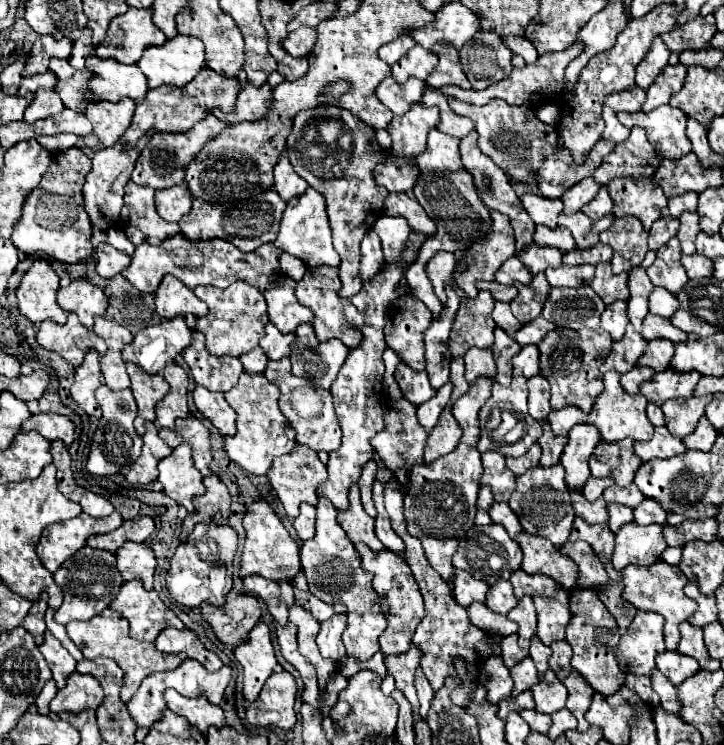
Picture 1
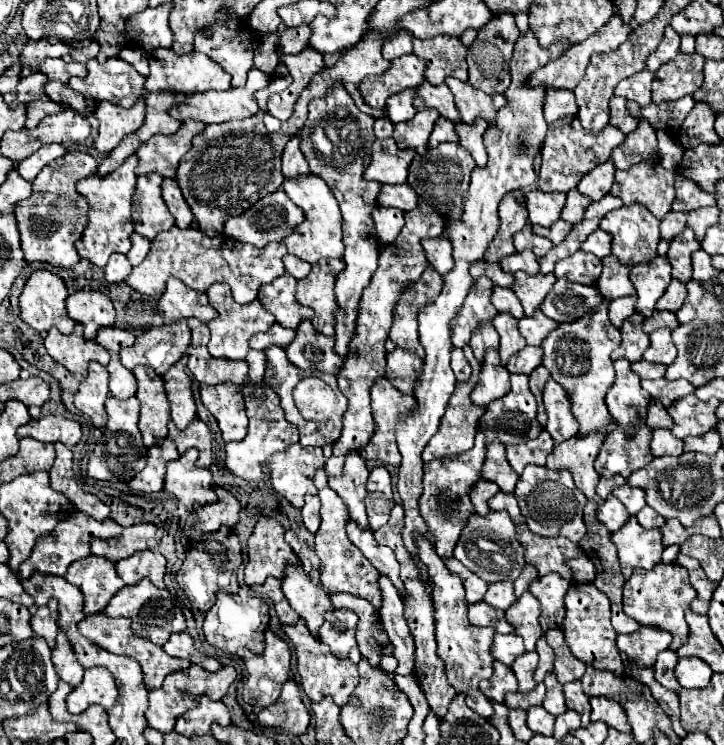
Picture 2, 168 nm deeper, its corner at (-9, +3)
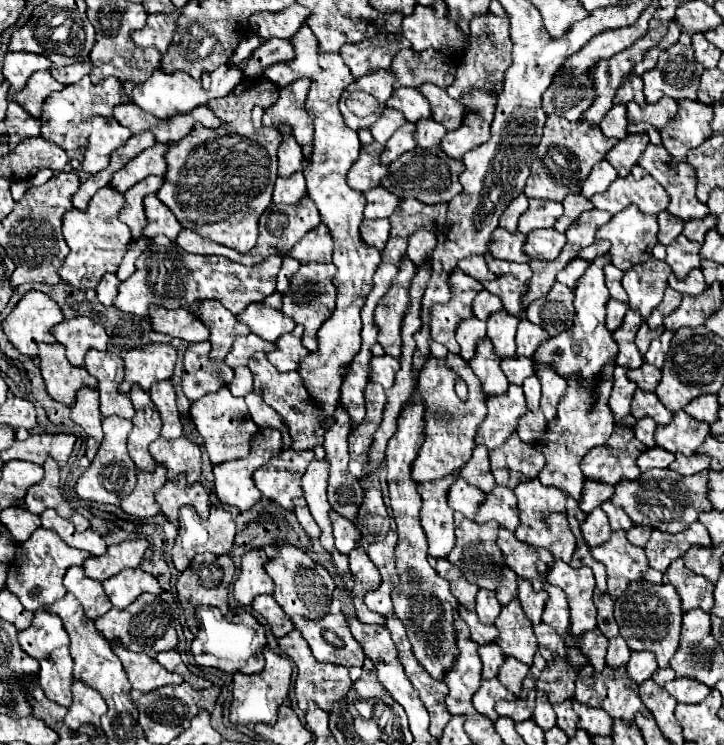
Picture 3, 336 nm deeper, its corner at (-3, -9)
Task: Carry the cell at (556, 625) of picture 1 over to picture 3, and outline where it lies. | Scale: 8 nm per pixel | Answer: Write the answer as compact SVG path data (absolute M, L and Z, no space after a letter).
M520 578L518 580L518 600L526 612L526 616L530 618L530 622L536 626L542 622L542 612L544 612L544 606L546 606L546 600L548 600L548 594L546 592L534 592L530 582Z

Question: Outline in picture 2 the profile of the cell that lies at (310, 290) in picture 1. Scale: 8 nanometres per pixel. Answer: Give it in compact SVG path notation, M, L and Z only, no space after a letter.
M324 258L312 264L312 270L306 278L298 280L296 300L314 310L312 326L324 336L334 336L334 282L342 272L344 262L340 258Z

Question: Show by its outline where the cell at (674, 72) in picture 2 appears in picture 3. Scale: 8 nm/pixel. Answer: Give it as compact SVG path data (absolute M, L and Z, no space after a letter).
M674 44L660 54L654 70L644 72L644 96L648 104L658 102L664 96L674 100L696 100L698 82L704 68L696 62L692 46Z

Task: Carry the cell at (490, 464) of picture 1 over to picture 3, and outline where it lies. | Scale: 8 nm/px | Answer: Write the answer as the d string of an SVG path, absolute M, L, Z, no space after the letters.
M476 446L472 458L470 458L468 464L464 464L464 468L460 470L460 476L462 476L468 484L480 488L484 494L490 494L490 492L496 488L496 480L494 480L492 472L490 472L488 448Z

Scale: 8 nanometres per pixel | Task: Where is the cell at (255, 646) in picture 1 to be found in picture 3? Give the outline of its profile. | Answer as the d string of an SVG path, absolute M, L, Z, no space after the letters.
M264 648L264 660L266 666L262 672L258 674L242 674L236 672L234 674L234 690L232 690L232 702L230 702L230 722L234 724L256 724L256 722L266 722L266 724L274 724L276 722L276 710L278 706L284 704L284 700L288 698L288 688L290 688L290 676L292 676L292 664L286 656L274 654L272 650Z

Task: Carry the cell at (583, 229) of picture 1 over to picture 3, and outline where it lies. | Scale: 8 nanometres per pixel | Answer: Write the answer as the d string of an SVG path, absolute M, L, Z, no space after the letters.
M570 194L570 196L566 196L562 204L564 204L564 214L562 214L562 216L558 218L558 222L554 224L554 228L556 228L558 232L566 232L568 226L570 226L574 220L578 220L578 216L580 216L582 212L594 208L594 204L592 204L588 198L580 196L580 194Z

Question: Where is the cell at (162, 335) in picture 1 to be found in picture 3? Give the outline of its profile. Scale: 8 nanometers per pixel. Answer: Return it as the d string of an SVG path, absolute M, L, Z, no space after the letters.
M146 344L124 354L124 380L120 392L128 392L132 384L150 390L154 382L168 380L174 372L176 350L170 344Z

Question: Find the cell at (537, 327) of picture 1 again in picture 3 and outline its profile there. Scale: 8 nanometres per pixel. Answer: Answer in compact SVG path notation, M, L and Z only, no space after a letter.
M526 318L520 320L518 324L518 332L516 332L516 354L524 356L524 358L532 358L534 350L548 340L550 336L546 336L546 332L542 328L538 328L536 324L530 324Z

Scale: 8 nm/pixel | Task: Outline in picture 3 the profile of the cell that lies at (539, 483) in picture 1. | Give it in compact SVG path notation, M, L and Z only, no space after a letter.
M538 478L518 484L514 494L518 498L518 512L520 512L520 524L514 532L516 538L534 546L534 548L550 550L554 554L554 558L558 558L562 562L570 562L574 556L576 540L574 540L574 534L570 532L570 526L568 526L566 494L558 488L544 486Z

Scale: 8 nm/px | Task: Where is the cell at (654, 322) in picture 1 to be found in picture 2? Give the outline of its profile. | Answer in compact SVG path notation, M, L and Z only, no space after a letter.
M656 310L650 318L644 318L644 326L642 328L644 328L646 334L650 334L656 328L676 328L676 326L678 326L678 320L676 320L676 316L672 312Z

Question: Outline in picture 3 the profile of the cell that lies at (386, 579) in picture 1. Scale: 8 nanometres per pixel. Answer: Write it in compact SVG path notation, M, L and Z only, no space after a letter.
M330 512L330 520L334 526L334 546L338 552L348 554L352 548L356 548L356 544L362 540L360 530L346 518L338 516L338 512Z

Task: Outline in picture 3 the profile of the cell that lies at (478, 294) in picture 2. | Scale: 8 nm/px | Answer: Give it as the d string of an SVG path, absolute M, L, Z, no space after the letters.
M454 270L452 278L452 298L448 304L436 304L432 308L432 338L448 348L448 352L458 354L458 342L454 338L454 332L462 320L474 318L472 312L472 300L482 290L482 284L470 276L466 276L462 270Z

